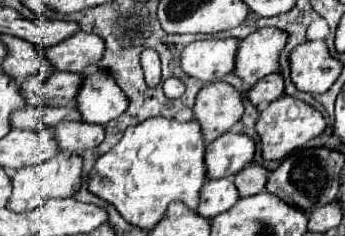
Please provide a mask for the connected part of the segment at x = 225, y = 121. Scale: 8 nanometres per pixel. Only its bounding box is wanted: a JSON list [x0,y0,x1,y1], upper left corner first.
[194,82,242,142]

